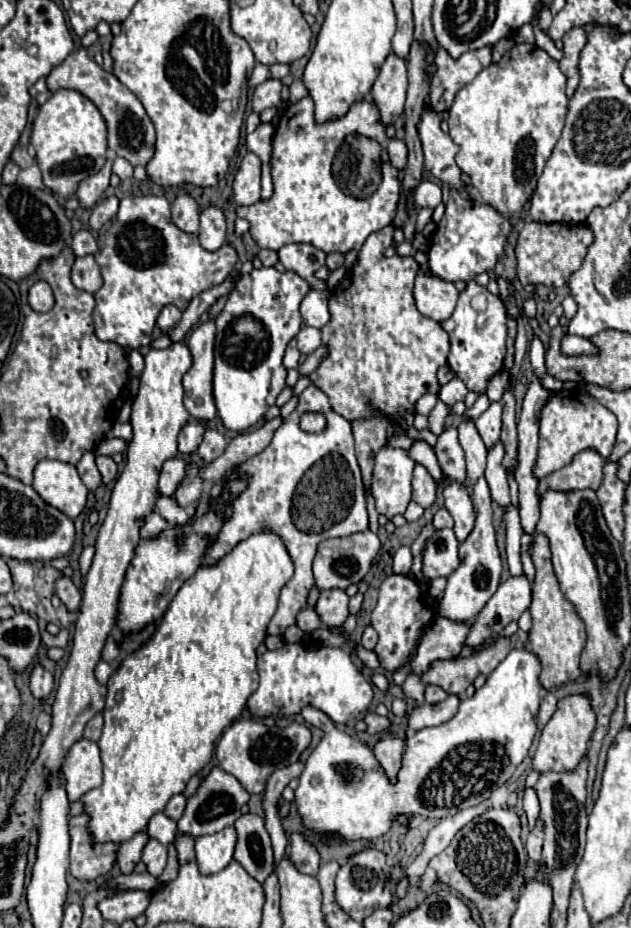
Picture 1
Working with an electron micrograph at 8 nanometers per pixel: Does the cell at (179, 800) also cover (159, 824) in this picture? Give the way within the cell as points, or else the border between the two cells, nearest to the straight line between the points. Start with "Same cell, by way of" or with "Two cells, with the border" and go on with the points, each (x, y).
Two cells, with the border (163, 812), (165, 816), (168, 816), (171, 820), (174, 820), (177, 823)

